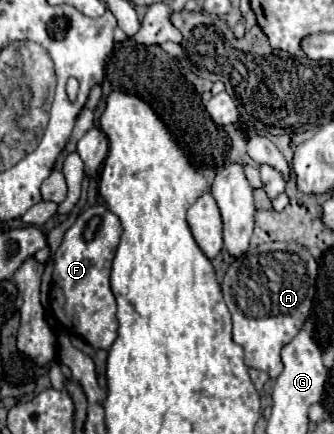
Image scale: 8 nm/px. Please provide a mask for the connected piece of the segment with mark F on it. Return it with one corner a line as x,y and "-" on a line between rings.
91,206
65,232
65,238
55,252
51,310
69,330
79,334
93,348
103,350
109,350
109,346
115,342
119,328
115,318
115,296
109,286
109,274
121,232
121,222
109,208

